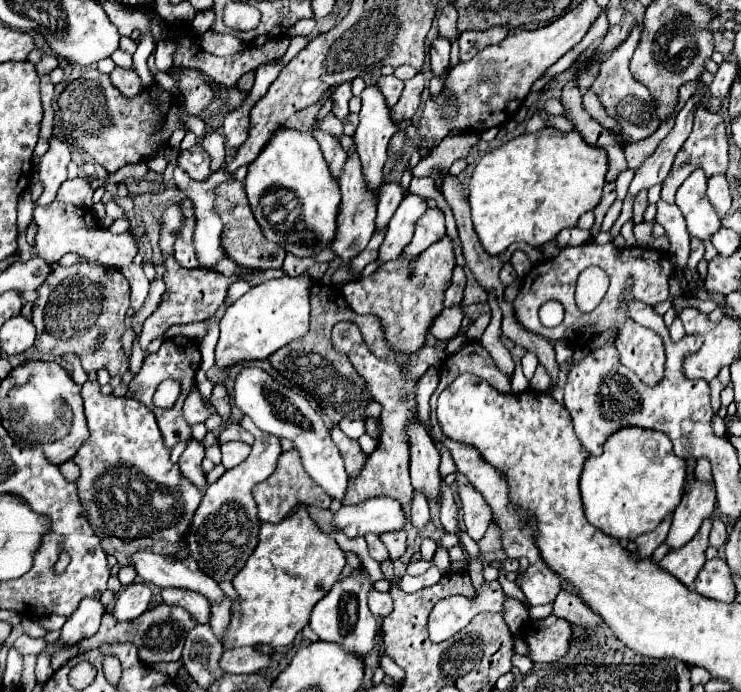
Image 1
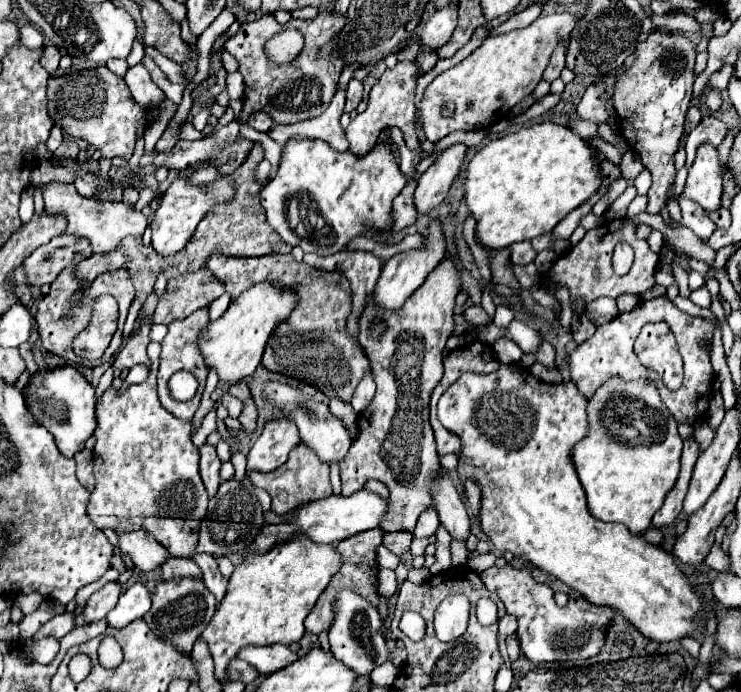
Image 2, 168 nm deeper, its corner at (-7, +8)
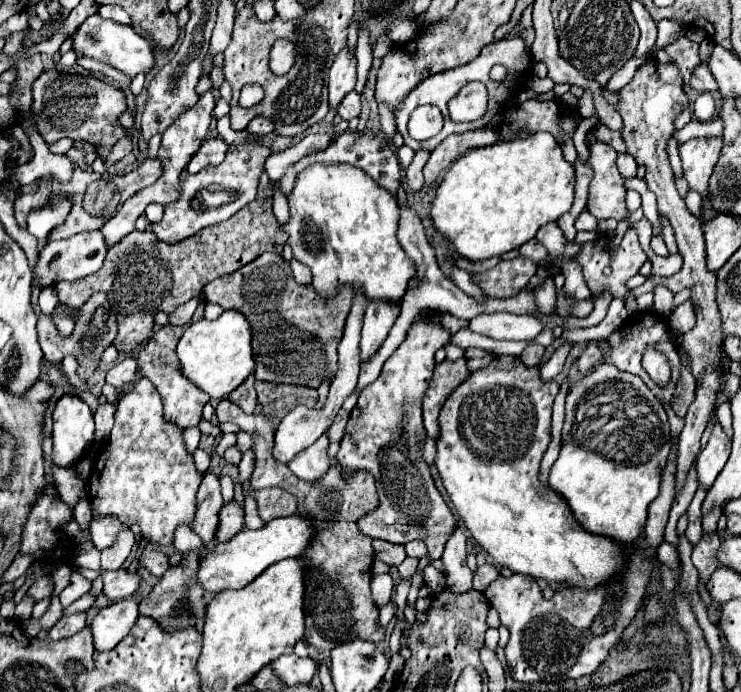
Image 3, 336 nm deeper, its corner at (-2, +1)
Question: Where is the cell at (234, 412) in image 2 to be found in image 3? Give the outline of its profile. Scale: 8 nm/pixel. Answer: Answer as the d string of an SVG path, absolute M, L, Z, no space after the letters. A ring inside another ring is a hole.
M222 399L216 405L218 421L232 421L242 431L254 433L254 453L256 467L250 477L252 489L264 487L280 487L296 497L298 515L304 515L312 521L314 535L310 539L308 549L302 553L304 565L304 617L306 631L304 641L320 651L332 651L332 647L342 645L346 641L364 639L372 643L380 643L384 639L384 627L378 625L378 607L370 597L370 573L372 573L372 539L358 531L358 517L370 513L378 503L378 493L374 485L374 475L366 471L354 471L344 479L342 467L330 467L322 479L302 481L298 479L288 465L278 463L272 455L274 433L280 423L278 417L254 413L246 415L238 405Z

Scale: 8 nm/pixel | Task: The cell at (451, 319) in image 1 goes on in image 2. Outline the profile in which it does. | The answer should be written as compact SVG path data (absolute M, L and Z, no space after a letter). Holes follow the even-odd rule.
M469 306L465 310L465 320L471 324L471 326L481 326L487 322L487 314L481 306Z

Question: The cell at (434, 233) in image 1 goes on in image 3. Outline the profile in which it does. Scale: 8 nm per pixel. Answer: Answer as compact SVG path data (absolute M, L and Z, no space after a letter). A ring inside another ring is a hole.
M370 303L364 313L364 327L360 339L360 359L366 363L388 337L390 327L394 325L398 311L388 303Z

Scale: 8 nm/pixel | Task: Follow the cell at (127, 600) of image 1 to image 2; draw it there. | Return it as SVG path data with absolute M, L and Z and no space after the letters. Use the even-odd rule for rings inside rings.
M135 582L133 586L125 588L119 596L117 606L107 614L107 624L115 628L123 628L129 622L143 618L151 608L151 592L145 584Z

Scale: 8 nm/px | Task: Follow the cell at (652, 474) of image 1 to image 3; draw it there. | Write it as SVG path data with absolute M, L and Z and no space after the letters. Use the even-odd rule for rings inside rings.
M598 363L588 375L580 377L578 381L574 381L570 391L568 391L568 395L566 395L566 419L564 419L564 427L562 427L562 449L560 449L560 457L554 461L552 471L550 471L550 489L554 493L558 493L568 503L568 507L572 509L574 519L588 533L604 535L604 537L610 537L610 539L614 539L618 543L634 543L640 537L642 527L646 525L648 505L658 497L658 491L660 491L660 471L662 471L662 467L666 463L666 455L670 451L670 443L672 443L672 435L670 435L670 425L668 425L666 411L664 411L662 403L656 399L656 395L646 387L646 383L638 375L618 371L612 363Z

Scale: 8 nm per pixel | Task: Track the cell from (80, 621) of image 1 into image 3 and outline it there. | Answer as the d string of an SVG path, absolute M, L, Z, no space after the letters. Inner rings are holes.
M128 569L102 571L102 579L104 579L104 591L102 593L110 601L120 601L120 599L126 599L126 597L134 595L134 591L140 585L140 575L130 573Z

